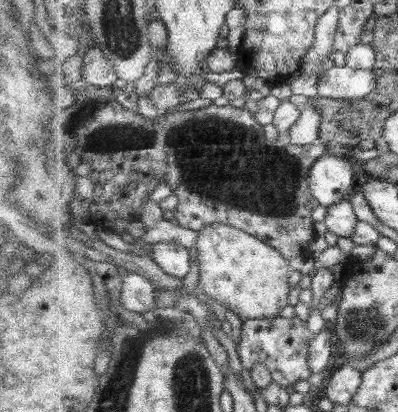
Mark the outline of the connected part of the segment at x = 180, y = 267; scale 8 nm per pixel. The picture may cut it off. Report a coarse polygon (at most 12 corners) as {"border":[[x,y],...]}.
{"border":[[178,243],[152,245],[153,260],[168,275],[190,273],[190,253]]}

